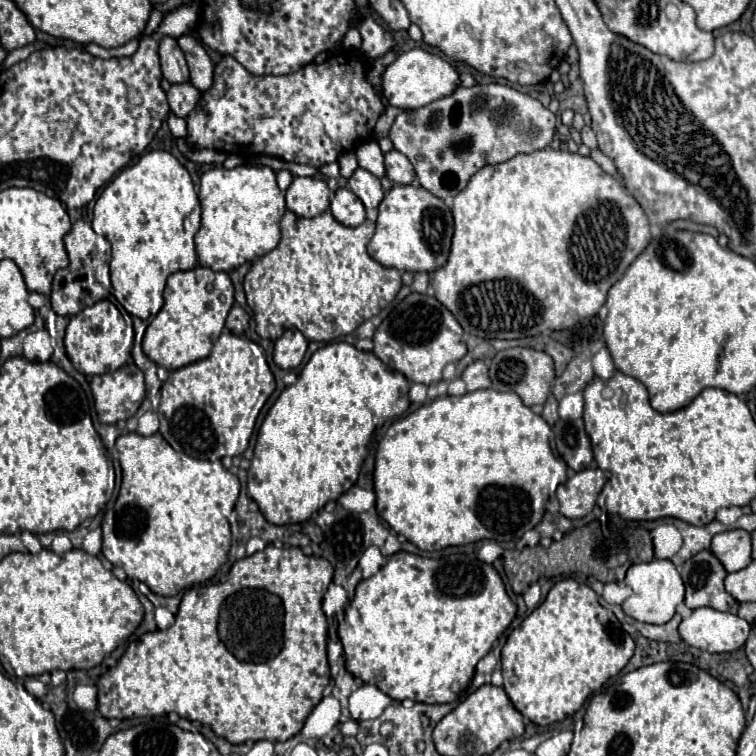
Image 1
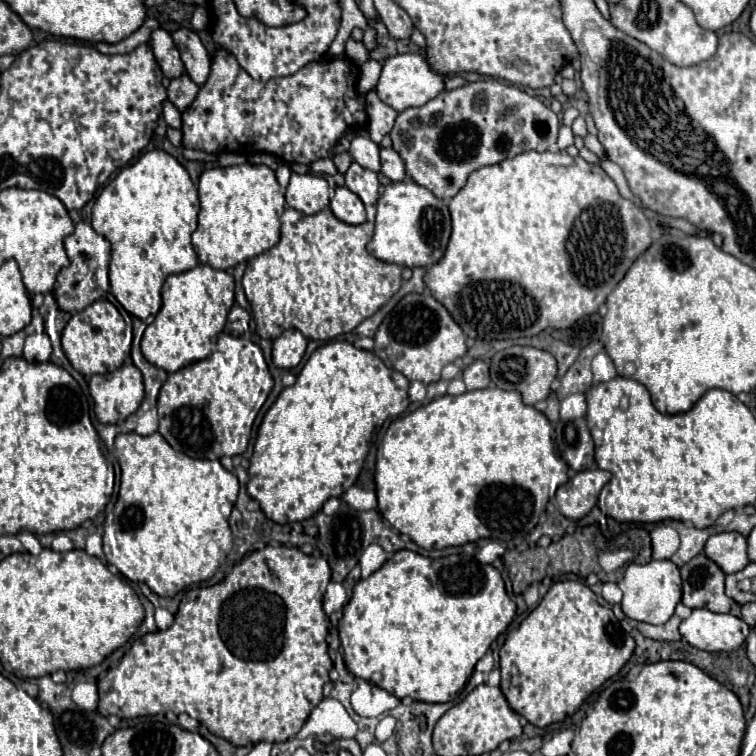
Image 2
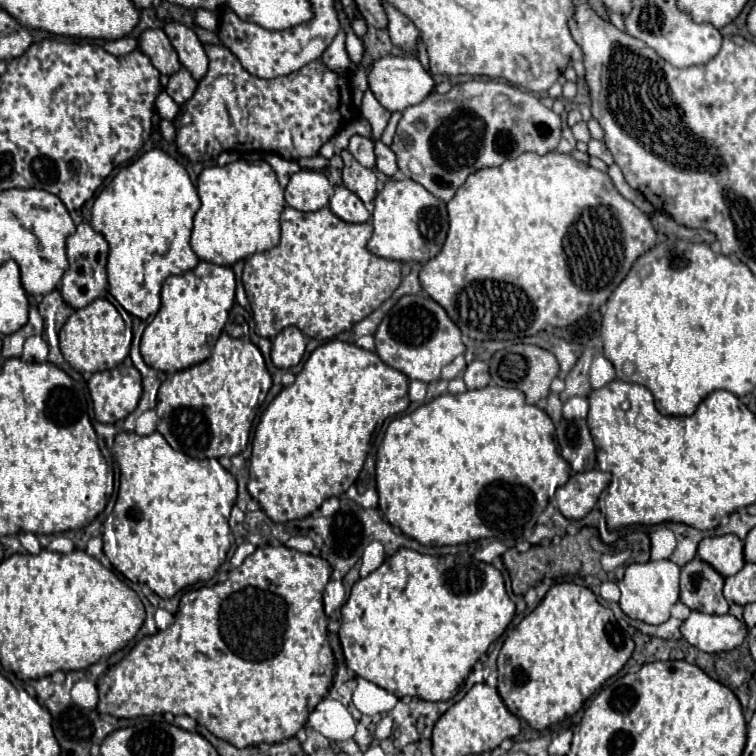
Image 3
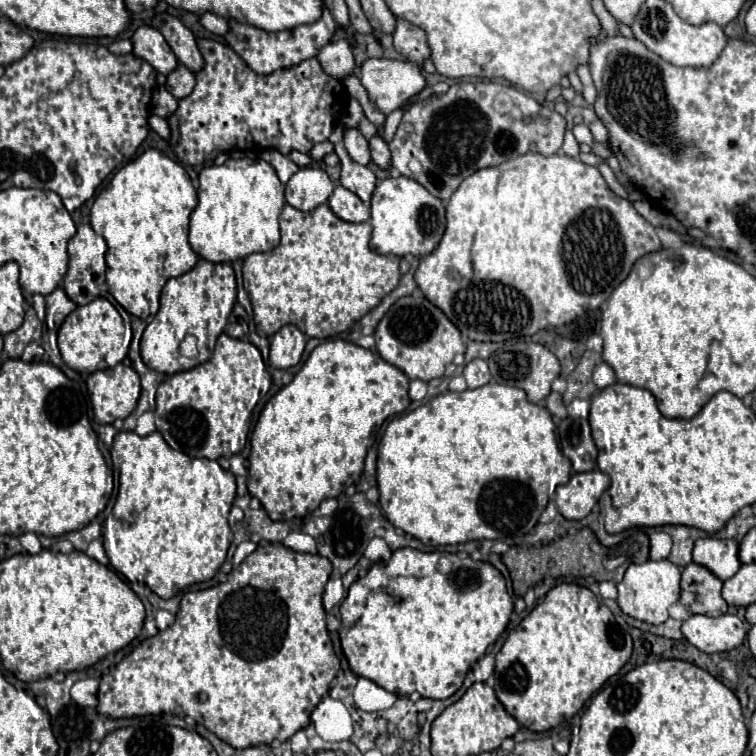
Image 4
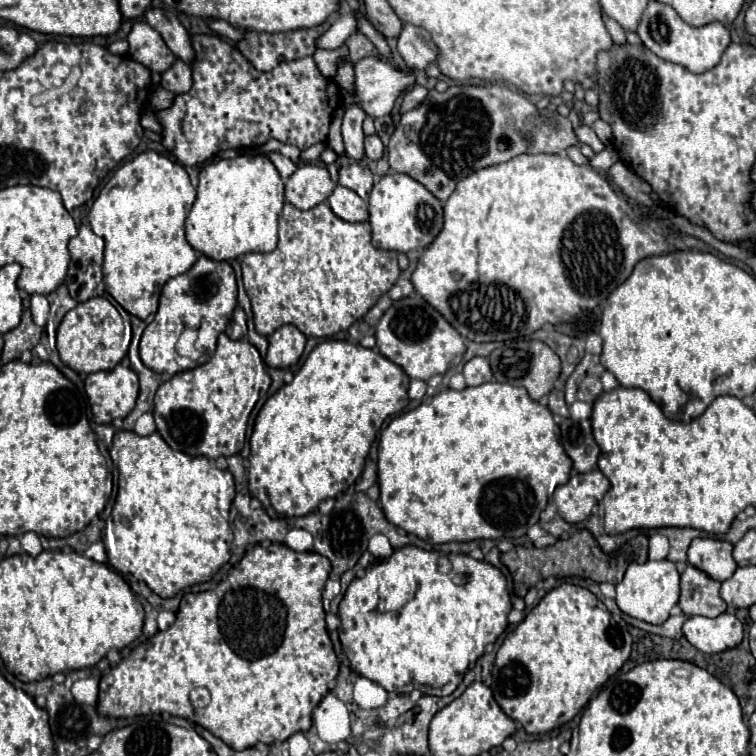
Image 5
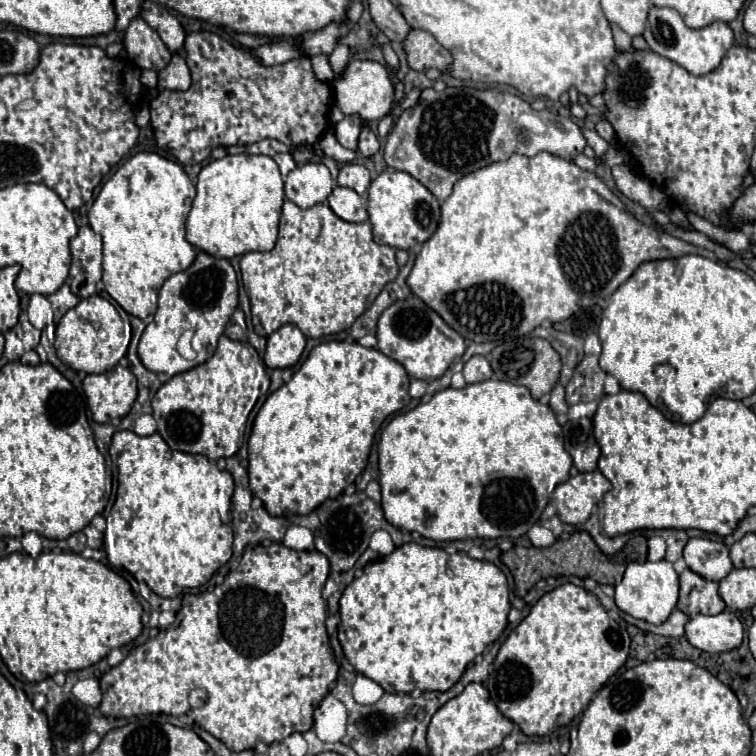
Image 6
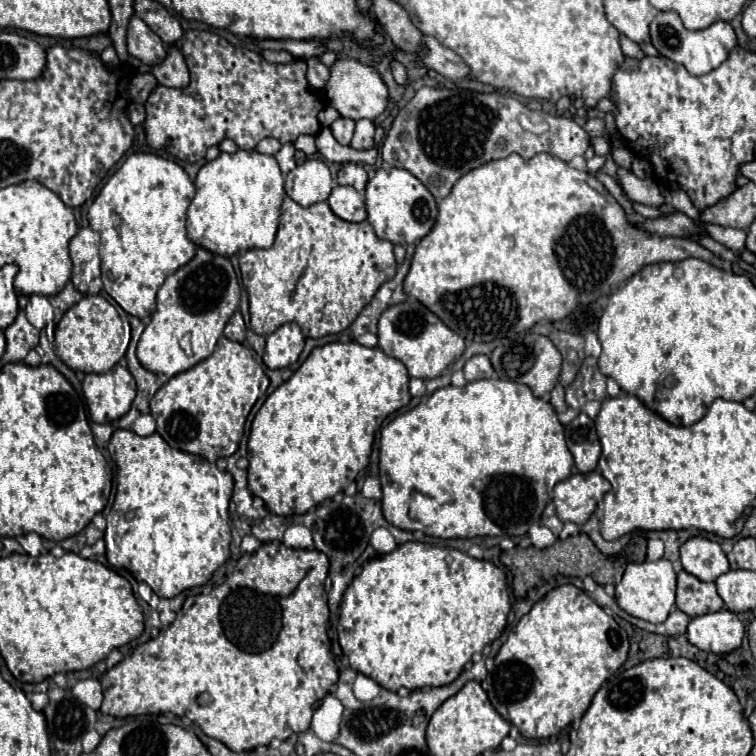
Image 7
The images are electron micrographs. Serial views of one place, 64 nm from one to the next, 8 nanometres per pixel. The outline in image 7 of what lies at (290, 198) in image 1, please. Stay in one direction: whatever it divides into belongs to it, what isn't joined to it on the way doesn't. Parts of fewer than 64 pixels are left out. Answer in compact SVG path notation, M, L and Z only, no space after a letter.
M306 160L286 176L286 194L300 206L322 202L332 192L332 176L322 160Z

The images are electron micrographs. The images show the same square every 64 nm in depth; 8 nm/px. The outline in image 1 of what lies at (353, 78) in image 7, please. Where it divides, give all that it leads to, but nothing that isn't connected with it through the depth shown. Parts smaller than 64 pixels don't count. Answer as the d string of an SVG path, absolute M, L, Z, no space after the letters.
M414 48L414 50L408 50L408 52L402 52L384 72L384 78L382 78L382 92L384 96L388 98L388 102L392 106L398 106L398 108L422 108L434 100L440 100L440 98L446 98L450 94L454 94L458 88L460 88L460 72L458 68L436 56L436 54L430 54L422 48Z

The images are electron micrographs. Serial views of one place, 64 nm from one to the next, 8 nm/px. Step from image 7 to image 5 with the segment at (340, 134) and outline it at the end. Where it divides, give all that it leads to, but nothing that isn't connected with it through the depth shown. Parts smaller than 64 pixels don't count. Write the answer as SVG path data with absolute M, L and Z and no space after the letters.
M350 104L344 110L342 138L344 138L346 154L352 160L364 160L364 132L362 132L364 118L366 118L366 112L356 104Z

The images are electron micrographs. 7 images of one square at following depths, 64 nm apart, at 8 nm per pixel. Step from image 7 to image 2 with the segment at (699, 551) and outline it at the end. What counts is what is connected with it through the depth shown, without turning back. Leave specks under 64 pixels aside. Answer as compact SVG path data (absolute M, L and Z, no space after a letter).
M722 532L708 538L704 554L712 558L726 574L738 572L748 564L748 538L740 532Z

